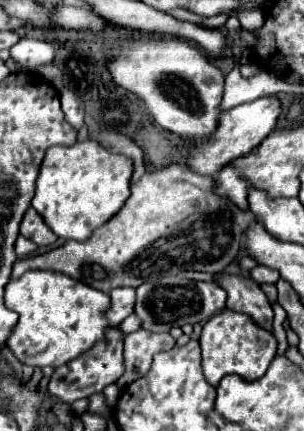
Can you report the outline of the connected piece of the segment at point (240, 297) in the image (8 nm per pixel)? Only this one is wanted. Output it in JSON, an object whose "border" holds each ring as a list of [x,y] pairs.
{"border":[[[215,275],[215,283],[219,283],[227,291],[227,309],[247,313],[255,319],[257,325],[261,325],[267,331],[273,331],[273,311],[271,305],[261,291],[261,287],[249,279],[249,283],[243,277],[235,275]]]}

